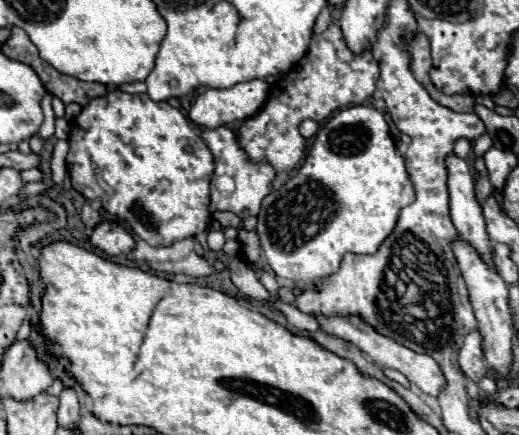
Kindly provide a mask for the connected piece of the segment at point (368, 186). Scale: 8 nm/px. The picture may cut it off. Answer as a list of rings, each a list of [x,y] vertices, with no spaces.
[[[350,106],[342,108],[326,120],[326,124],[316,134],[298,174],[290,178],[280,190],[270,192],[262,200],[256,232],[260,236],[264,258],[276,276],[288,278],[302,286],[338,272],[340,260],[346,252],[374,254],[384,238],[394,230],[400,210],[412,202],[414,188],[410,184],[404,160],[388,134],[384,116],[372,106]]]

